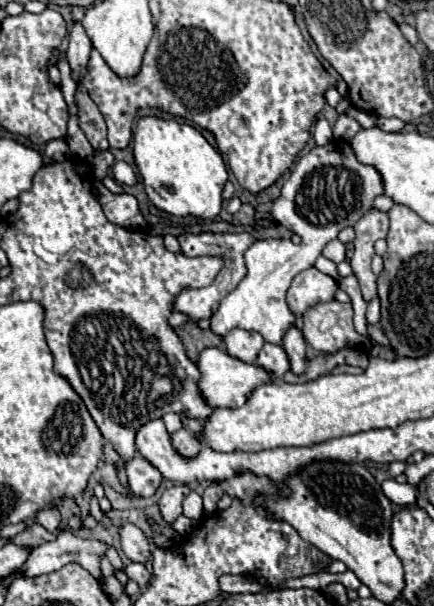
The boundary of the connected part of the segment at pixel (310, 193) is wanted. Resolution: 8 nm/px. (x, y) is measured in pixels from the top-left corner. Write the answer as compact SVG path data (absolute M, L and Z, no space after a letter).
M330 142L328 146L324 148L312 148L306 156L302 156L296 166L292 168L290 172L290 178L286 180L284 188L282 188L282 194L280 198L274 202L274 208L272 208L272 218L286 226L288 230L292 232L298 232L298 236L302 238L300 244L292 244L292 242L284 242L284 240L256 240L244 254L246 258L246 268L248 268L248 274L246 278L220 302L220 308L212 314L212 320L210 320L210 330L224 338L230 330L234 328L242 328L242 330L252 330L252 332L258 332L264 336L266 342L270 344L278 344L282 346L282 338L286 334L286 330L290 326L294 326L294 314L288 310L288 304L286 304L286 290L290 288L290 282L292 278L302 272L302 270L308 270L314 266L316 258L320 256L322 248L334 240L338 236L338 232L346 226L354 226L368 210L372 210L374 206L374 198L384 194L384 184L382 184L382 176L380 172L374 168L374 166L368 166L368 164L362 164L356 160L352 148L348 142Z

